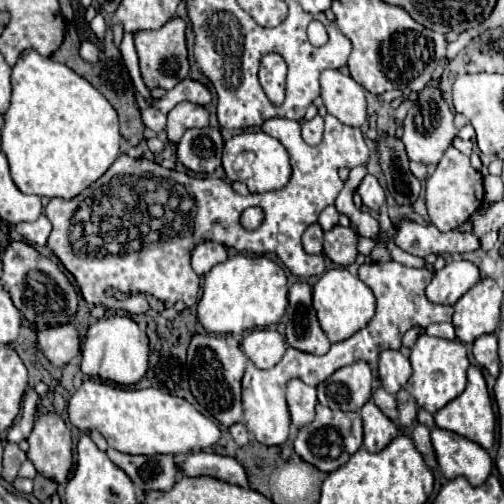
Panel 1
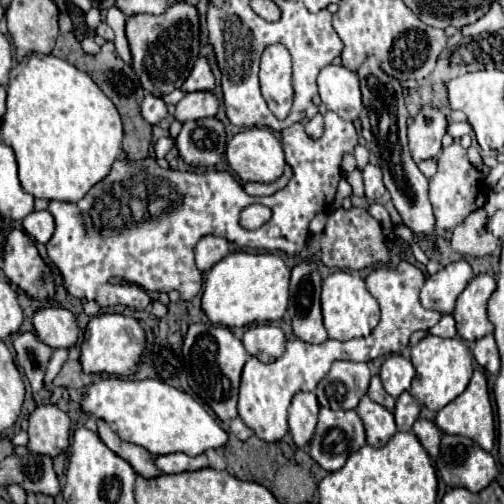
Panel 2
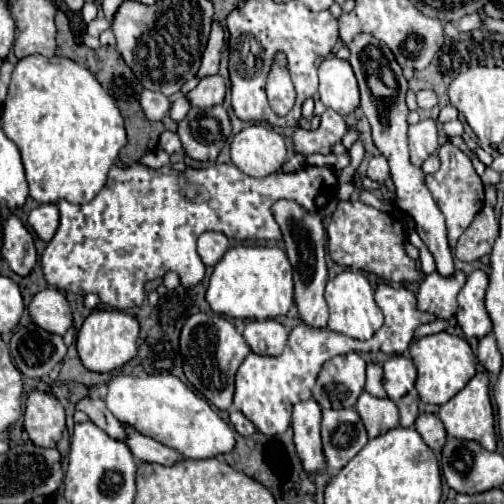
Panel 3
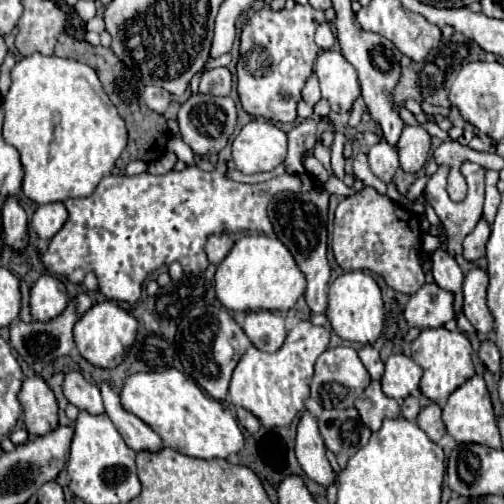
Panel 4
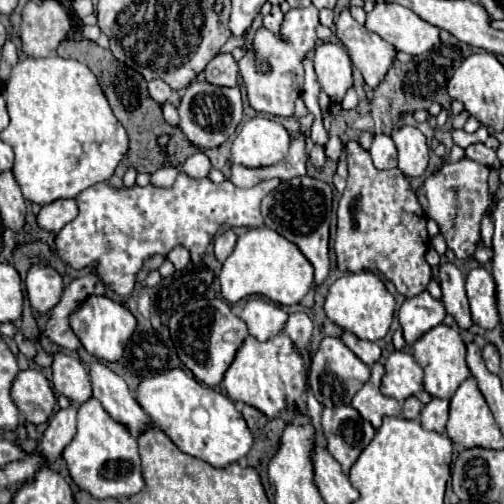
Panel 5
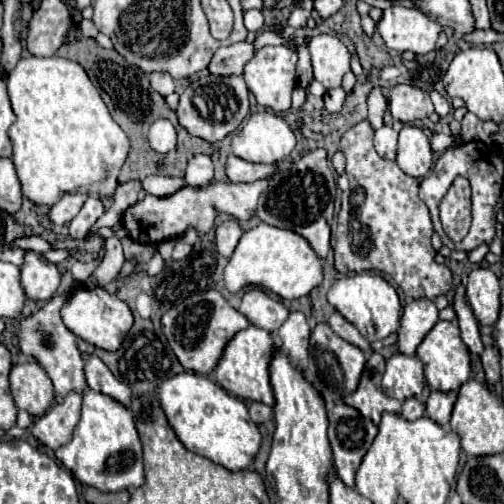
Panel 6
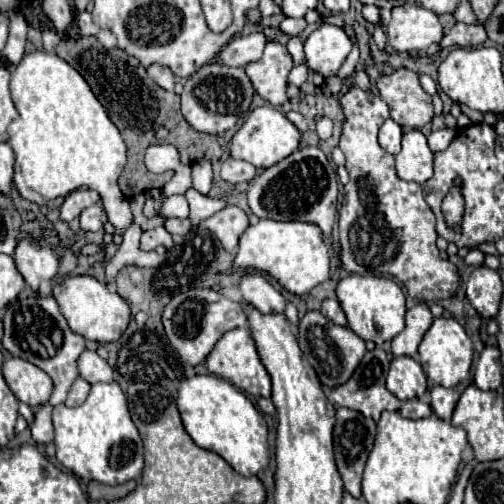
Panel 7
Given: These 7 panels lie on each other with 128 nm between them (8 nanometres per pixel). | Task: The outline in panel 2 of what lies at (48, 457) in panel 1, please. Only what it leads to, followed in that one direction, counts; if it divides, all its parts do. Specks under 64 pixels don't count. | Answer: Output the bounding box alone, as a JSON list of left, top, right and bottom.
[28,404,70,456]

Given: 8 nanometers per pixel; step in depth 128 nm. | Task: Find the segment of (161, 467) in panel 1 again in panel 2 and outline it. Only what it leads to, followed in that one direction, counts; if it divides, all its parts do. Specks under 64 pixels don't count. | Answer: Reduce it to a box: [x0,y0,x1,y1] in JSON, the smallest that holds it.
[96,418,162,476]

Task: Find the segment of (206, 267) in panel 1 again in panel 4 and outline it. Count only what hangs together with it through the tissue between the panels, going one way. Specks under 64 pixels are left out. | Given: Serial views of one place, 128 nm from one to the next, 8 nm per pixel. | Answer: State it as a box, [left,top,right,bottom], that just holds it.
[204,234,234,264]

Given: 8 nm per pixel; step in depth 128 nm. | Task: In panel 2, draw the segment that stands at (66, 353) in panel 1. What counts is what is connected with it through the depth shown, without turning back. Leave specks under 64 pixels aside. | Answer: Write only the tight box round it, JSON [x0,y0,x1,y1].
[32,306,78,348]

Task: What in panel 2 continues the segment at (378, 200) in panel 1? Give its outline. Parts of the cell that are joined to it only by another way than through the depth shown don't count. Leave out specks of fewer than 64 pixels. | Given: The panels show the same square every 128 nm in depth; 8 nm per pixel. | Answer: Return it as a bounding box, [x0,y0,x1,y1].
[362,164,386,200]

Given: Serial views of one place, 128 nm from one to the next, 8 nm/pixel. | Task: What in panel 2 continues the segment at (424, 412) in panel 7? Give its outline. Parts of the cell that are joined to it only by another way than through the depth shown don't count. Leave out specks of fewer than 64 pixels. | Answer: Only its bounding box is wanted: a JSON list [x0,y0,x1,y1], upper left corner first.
[394,392,420,430]

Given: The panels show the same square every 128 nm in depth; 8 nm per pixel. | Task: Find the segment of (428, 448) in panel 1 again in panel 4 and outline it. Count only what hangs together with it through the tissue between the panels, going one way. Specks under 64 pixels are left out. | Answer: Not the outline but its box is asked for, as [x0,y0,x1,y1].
[416,402,446,442]

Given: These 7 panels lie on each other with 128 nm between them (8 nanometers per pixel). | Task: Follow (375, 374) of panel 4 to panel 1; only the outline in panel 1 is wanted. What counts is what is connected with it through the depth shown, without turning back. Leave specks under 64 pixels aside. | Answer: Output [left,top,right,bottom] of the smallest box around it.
[372,388,398,422]

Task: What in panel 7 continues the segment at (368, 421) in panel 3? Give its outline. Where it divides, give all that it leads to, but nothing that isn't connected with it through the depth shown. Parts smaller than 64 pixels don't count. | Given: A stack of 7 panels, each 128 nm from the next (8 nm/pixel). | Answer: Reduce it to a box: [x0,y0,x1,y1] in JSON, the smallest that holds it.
[328,348,400,422]

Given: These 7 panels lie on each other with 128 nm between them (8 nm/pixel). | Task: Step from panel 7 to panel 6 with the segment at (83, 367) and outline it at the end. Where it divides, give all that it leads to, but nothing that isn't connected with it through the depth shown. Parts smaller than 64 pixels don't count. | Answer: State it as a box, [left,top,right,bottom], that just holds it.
[84,356,130,406]

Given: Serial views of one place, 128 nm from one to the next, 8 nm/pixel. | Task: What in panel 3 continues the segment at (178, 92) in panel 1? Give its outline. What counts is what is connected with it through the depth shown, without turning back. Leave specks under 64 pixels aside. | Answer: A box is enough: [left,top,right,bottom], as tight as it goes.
[198,20,224,78]

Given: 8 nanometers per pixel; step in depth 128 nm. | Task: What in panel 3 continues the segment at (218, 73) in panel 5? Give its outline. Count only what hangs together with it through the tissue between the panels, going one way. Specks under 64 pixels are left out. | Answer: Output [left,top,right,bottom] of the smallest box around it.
[188,74,226,108]

